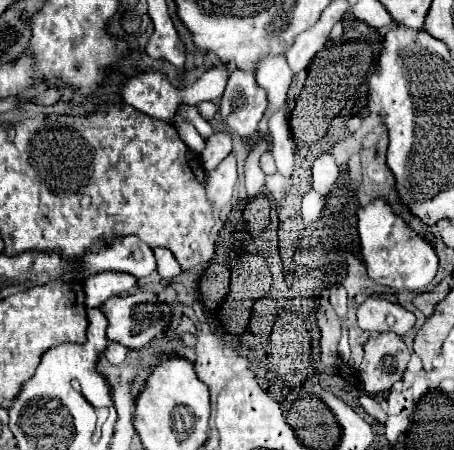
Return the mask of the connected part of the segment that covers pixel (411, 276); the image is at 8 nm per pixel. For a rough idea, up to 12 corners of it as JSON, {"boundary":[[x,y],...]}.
{"boundary":[[384,198],[358,208],[368,278],[422,290],[436,248]]}

